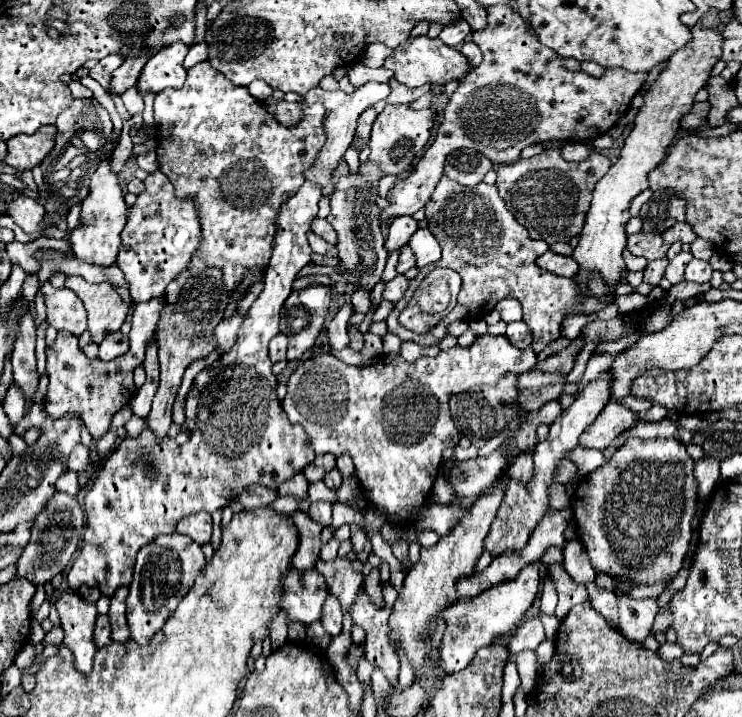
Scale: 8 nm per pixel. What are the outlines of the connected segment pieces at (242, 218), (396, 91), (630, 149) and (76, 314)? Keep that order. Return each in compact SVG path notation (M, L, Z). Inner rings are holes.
M208 61L194 65L188 71L186 83L180 89L166 89L156 95L154 119L156 119L156 139L158 139L158 165L160 171L172 181L178 197L190 197L196 201L202 215L202 243L194 255L194 263L186 275L180 275L170 287L166 287L166 301L178 303L180 291L190 277L196 277L206 267L216 267L222 271L222 281L230 293L230 301L224 309L224 317L234 315L240 299L246 291L264 279L272 237L276 231L278 207L304 183L304 171L314 163L318 151L322 149L324 135L324 115L322 103L302 105L302 119L294 127L280 125L258 99L254 99L246 87L232 85L226 77L210 67Z
M392 77L388 83L390 83L390 87L392 87L392 93L390 93L382 103L376 103L376 105L374 105L374 109L376 109L378 113L382 113L388 103L410 103L410 101L418 99L420 95L424 95L426 91L430 91L430 87L432 87L432 85L422 85L422 87L410 89L410 87L402 85L402 83L398 83L394 77Z
M696 23L692 27L692 39L686 43L680 51L676 51L670 57L668 67L660 73L656 83L652 85L650 93L644 97L644 105L634 121L634 129L624 141L620 159L610 167L610 171L596 183L594 197L590 211L586 213L586 223L580 233L578 247L572 253L572 259L578 263L578 273L574 277L578 291L580 291L580 303L570 309L568 315L592 315L602 311L614 301L614 289L620 285L626 263L622 257L622 251L626 249L626 223L630 219L630 201L636 197L640 191L648 187L648 173L660 165L660 161L666 157L668 145L672 143L680 119L692 109L694 105L694 95L698 89L702 89L710 77L712 65L718 61L718 55L722 53L722 37L720 37L720 27L710 29L704 27L702 23ZM592 271L598 271L598 275L604 279L608 293L602 297L594 297L588 289L588 279Z
M50 283L42 285L46 297L48 321L58 331L70 331L72 335L82 335L86 331L86 311L78 295L70 289L54 289Z

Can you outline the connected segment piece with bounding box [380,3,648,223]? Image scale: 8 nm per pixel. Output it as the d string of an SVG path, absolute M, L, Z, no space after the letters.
M504 3L488 7L488 29L486 31L474 31L472 39L480 47L484 59L482 63L472 69L460 83L458 89L452 93L450 103L444 111L444 119L438 127L434 143L426 149L414 171L402 179L396 181L396 185L390 189L390 203L386 209L380 211L380 221L384 223L386 219L400 217L400 215L414 215L418 209L422 209L434 187L438 185L438 179L442 177L444 169L444 159L450 151L460 149L460 147L472 147L478 153L486 155L492 159L492 163L512 163L520 157L520 151L528 145L534 143L544 143L552 139L572 139L572 141L590 141L600 137L602 133L608 133L618 119L628 111L628 103L632 97L642 89L648 73L630 73L620 67L606 67L606 73L602 77L592 77L582 71L566 71L560 65L558 55L542 45L534 35L526 31L526 23L522 17L518 17L510 7Z

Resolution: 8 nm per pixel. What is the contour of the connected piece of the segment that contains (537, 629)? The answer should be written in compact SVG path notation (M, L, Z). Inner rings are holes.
M534 617L534 619L524 621L516 629L516 633L512 635L512 639L508 643L508 651L510 653L520 653L524 649L536 649L544 639L546 639L544 625L542 625L542 621L538 617Z

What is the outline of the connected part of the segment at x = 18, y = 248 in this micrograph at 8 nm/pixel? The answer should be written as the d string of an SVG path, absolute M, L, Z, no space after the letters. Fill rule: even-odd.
M39 238L36 241L30 241L30 243L20 243L20 241L12 241L6 245L6 253L12 261L12 265L20 265L24 271L38 271L38 261L34 259L34 253L42 247L48 247L53 244L53 248L68 248L68 243L60 239L53 238Z

